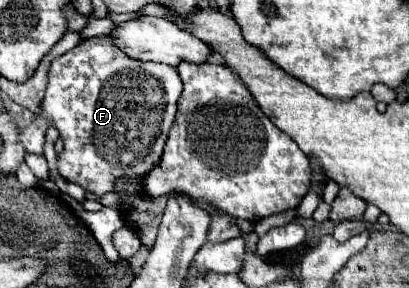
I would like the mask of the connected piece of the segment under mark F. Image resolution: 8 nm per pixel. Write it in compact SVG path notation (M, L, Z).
M106 36L84 40L52 62L42 114L36 118L38 126L48 126L48 122L52 122L64 140L64 152L58 154L56 162L58 172L68 182L80 184L84 190L96 196L112 192L118 176L146 174L152 170L152 166L158 164L168 130L174 124L176 100L182 94L182 80L176 68L130 60L126 54L118 54L118 50L114 50L112 42L108 40L110 38Z

